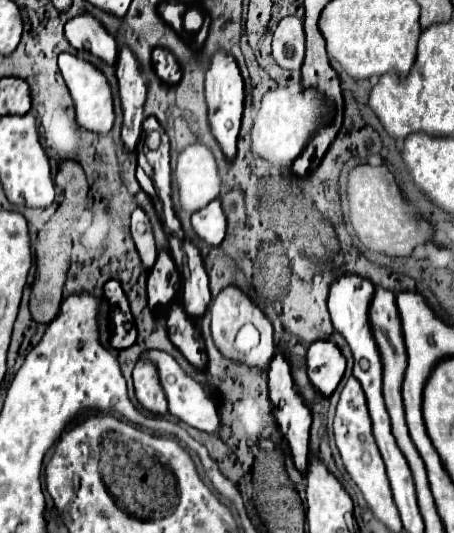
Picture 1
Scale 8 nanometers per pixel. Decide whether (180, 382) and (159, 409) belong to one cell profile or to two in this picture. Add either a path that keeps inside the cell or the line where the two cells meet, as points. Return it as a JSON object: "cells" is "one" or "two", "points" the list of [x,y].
{"cells":"two","points":[[139,359],[152,362],[155,365],[159,382],[167,397],[168,412]]}

